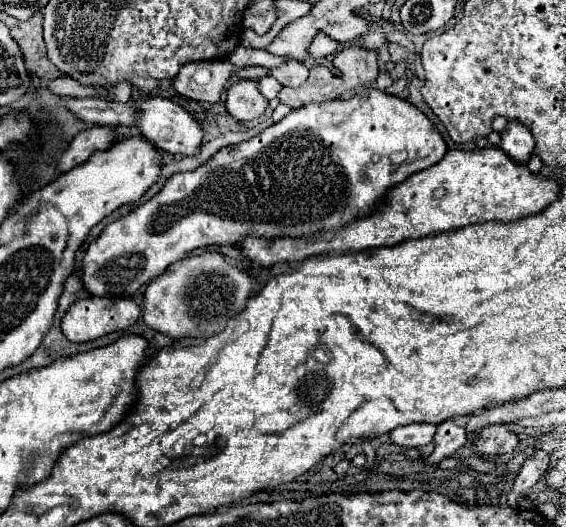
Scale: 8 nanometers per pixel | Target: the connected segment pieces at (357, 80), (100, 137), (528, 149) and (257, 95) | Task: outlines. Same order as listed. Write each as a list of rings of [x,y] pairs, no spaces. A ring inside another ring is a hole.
[[[345,47],[343,51],[335,53],[333,57],[333,63],[331,65],[337,65],[337,73],[331,69],[331,67],[323,67],[323,65],[313,65],[311,71],[309,71],[309,79],[301,85],[301,87],[283,87],[279,91],[279,101],[289,105],[291,109],[299,109],[307,103],[323,103],[323,101],[331,101],[331,99],[337,99],[337,97],[343,97],[345,91],[349,89],[355,89],[357,85],[365,85],[365,83],[371,83],[377,79],[379,71],[377,71],[377,51],[371,51],[371,49],[363,49],[363,47]]]
[[[99,125],[99,127],[91,127],[81,131],[69,145],[69,149],[65,151],[65,155],[59,161],[59,171],[65,173],[81,163],[85,163],[93,153],[97,151],[109,151],[113,145],[117,143],[117,135],[115,129],[107,127],[107,125]]]
[[[511,119],[507,121],[507,127],[505,131],[501,133],[501,143],[499,147],[515,161],[521,161],[521,163],[527,163],[529,155],[533,153],[533,145],[535,145],[535,139],[533,139],[533,133],[529,131],[527,125],[523,125],[521,121],[517,119]]]
[[[241,79],[227,91],[227,111],[237,121],[251,121],[263,115],[269,101],[263,99],[263,93],[259,91],[259,83],[251,79]]]

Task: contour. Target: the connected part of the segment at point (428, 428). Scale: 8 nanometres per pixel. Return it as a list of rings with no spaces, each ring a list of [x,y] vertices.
[[[415,423],[407,427],[399,427],[393,433],[389,433],[389,441],[397,443],[401,447],[421,447],[433,441],[433,431],[437,425],[425,425],[425,423]]]

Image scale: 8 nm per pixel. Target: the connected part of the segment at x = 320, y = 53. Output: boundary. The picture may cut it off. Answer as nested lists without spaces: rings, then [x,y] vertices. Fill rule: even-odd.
[[[321,31],[313,39],[310,54],[315,59],[329,57],[329,55],[333,55],[337,51],[337,47],[339,47],[339,43],[333,41],[329,35],[325,35]]]

